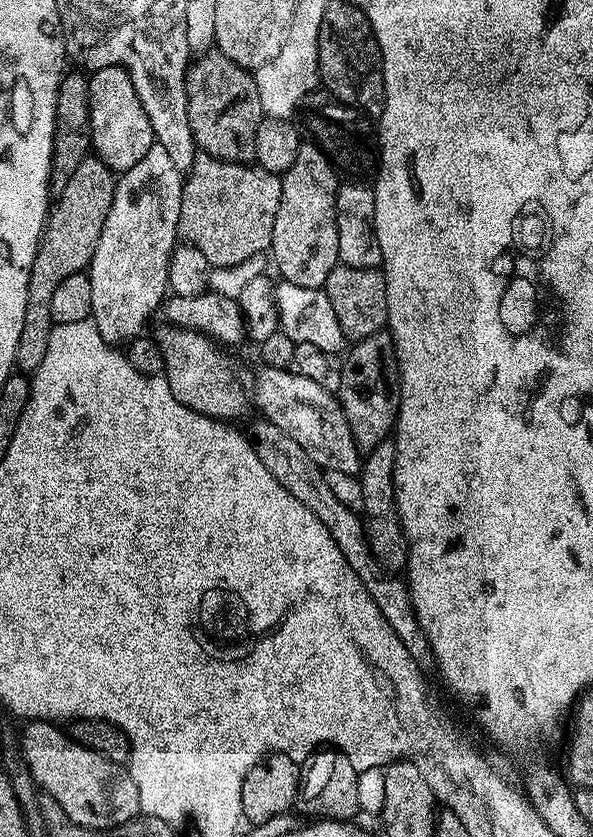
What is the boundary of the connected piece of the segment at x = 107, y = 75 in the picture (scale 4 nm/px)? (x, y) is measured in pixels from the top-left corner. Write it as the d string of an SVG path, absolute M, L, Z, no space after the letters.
M106 66L91 73L92 81L88 84L88 116L86 128L92 134L91 151L113 173L123 174L137 162L146 158L146 150L154 143L150 118L138 102L134 82L130 74L118 66Z

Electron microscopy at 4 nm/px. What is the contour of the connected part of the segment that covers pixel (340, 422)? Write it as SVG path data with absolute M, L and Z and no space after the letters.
M264 366L256 376L254 404L260 407L259 415L263 419L294 438L294 442L298 442L298 446L302 446L320 468L342 470L342 474L351 476L359 473L362 450L354 442L354 434L350 434L346 414L339 399L318 386L318 382L310 382L310 378L302 378L288 368Z

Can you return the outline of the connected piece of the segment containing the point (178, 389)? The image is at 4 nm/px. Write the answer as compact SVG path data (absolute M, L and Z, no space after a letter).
M167 322L161 323L161 328L154 333L154 339L158 349L162 352L162 362L164 363L163 379L168 381L170 390L182 406L194 410L198 414L207 416L213 420L223 420L225 422L236 422L236 419L250 408L250 392L244 389L242 381L236 377L234 369L228 365L228 360L219 352L217 345L202 332L195 332L192 328L180 328L176 324Z

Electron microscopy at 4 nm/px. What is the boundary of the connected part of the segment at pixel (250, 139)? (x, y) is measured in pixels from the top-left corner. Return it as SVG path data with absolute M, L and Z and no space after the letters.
M208 54L197 60L200 61L189 67L186 78L190 130L197 149L203 155L226 164L251 165L256 159L255 134L265 119L255 75L219 54Z

